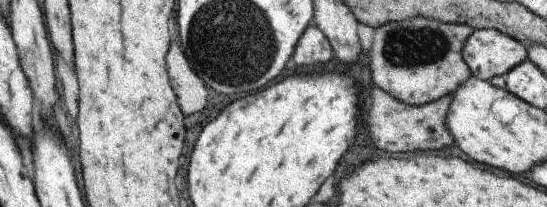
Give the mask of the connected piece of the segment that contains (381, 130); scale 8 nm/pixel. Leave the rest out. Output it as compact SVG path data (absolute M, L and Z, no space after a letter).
M377 86L368 91L370 107L363 109L364 123L368 127L372 143L380 151L388 153L408 153L408 151L426 151L442 149L454 145L450 129L446 129L446 113L452 103L452 94L446 95L429 104L412 106L392 97Z

